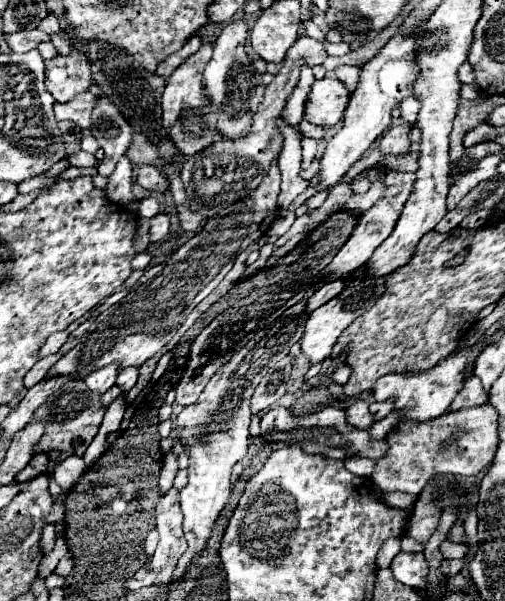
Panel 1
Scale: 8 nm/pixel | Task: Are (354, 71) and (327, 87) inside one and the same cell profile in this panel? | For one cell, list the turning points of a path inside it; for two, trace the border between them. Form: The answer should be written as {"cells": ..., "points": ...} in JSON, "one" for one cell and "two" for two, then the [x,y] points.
{"cells":"two","points":[[332,74],[333,77],[336,77],[338,80],[340,80],[340,82],[343,82],[348,87],[348,90],[351,93]]}

